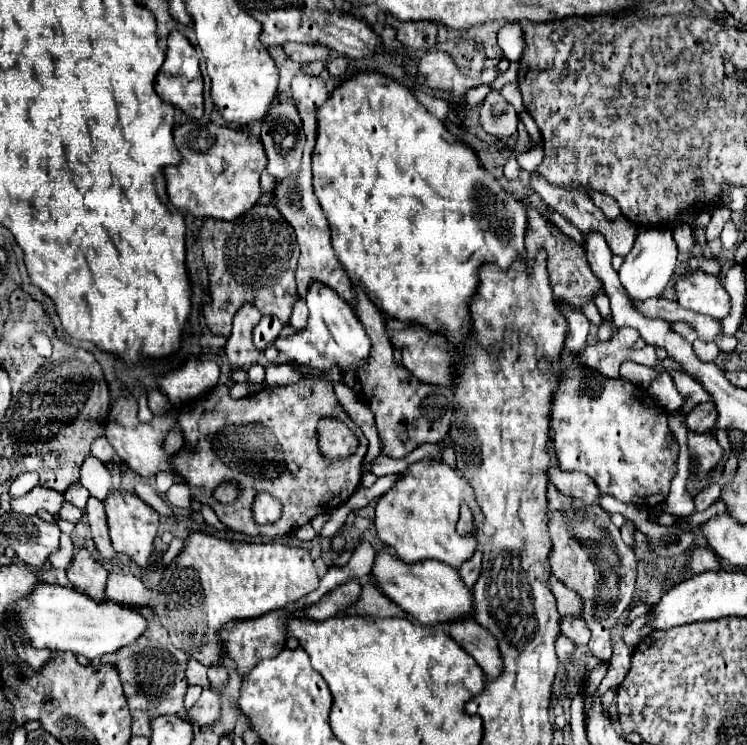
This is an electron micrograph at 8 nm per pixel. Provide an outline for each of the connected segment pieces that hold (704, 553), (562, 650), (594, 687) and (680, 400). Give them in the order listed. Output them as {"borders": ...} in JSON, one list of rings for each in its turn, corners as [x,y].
{"borders":[[[[696,547],[694,553],[692,553],[692,559],[690,559],[690,569],[692,569],[692,573],[718,571],[720,565],[718,565],[718,559],[716,559],[716,555],[712,551]]],[[[560,633],[555,642],[555,649],[556,653],[558,653],[558,659],[564,661],[564,659],[568,659],[568,655],[574,651],[574,643]]],[[[609,662],[602,663],[599,667],[592,670],[589,674],[588,684],[586,691],[589,694],[595,693],[598,690],[598,687],[606,674]]],[[[658,377],[658,379],[654,379],[652,381],[652,385],[650,385],[650,393],[652,393],[652,397],[668,411],[672,411],[672,409],[676,409],[676,407],[682,407],[684,403],[686,403],[686,395],[680,395],[680,391],[676,389],[676,385],[674,385],[674,381],[672,381],[672,377]]]]}

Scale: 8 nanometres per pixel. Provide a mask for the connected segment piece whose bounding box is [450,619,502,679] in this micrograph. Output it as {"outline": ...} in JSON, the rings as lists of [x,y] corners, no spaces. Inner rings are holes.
{"outline":[[[460,621],[450,625],[452,639],[476,659],[476,663],[484,669],[488,679],[494,679],[500,675],[500,649],[496,647],[496,637],[488,635],[484,627],[480,627],[476,621]]]}

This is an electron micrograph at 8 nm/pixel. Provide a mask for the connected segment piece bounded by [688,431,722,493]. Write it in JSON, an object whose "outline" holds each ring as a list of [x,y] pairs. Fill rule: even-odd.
{"outline":[[[688,431],[688,449],[692,451],[692,455],[698,457],[698,463],[700,463],[700,471],[696,479],[688,483],[688,491],[694,493],[694,489],[704,489],[708,485],[708,473],[720,461],[722,449],[712,435],[708,433],[700,435],[694,431]]]}

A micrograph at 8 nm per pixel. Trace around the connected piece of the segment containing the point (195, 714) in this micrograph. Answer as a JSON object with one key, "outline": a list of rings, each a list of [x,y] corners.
{"outline":[[[204,689],[198,703],[186,711],[186,721],[194,721],[198,725],[210,725],[220,719],[220,695],[212,689]]]}

